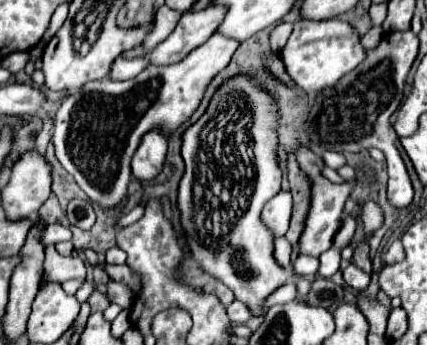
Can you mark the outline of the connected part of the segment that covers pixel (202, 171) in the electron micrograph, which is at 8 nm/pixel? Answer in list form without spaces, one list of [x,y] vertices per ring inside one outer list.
[[[237,75],[237,77],[227,79],[227,81],[215,91],[215,95],[211,97],[209,107],[205,109],[205,113],[203,113],[191,127],[187,127],[187,131],[185,131],[183,137],[181,137],[181,157],[183,157],[183,161],[185,161],[185,173],[183,173],[181,183],[179,183],[179,209],[181,209],[181,225],[183,225],[183,231],[185,231],[185,237],[187,237],[187,245],[189,245],[189,255],[191,255],[193,259],[197,259],[207,273],[211,273],[211,275],[215,275],[219,281],[223,281],[223,283],[235,293],[235,297],[237,297],[239,301],[243,301],[243,303],[251,309],[251,313],[253,313],[255,317],[259,317],[259,315],[265,313],[265,307],[263,307],[265,299],[267,299],[275,289],[279,289],[287,279],[291,279],[291,277],[295,275],[291,269],[285,269],[285,267],[281,267],[281,265],[275,261],[275,257],[273,257],[273,249],[275,249],[275,247],[273,247],[273,233],[271,233],[271,231],[265,227],[265,223],[261,221],[261,209],[263,209],[263,205],[281,189],[281,167],[279,167],[279,155],[277,155],[277,145],[279,145],[277,125],[279,125],[279,107],[277,107],[275,97],[273,97],[271,93],[263,91],[263,89],[255,83],[255,79],[251,79],[249,75]]]

